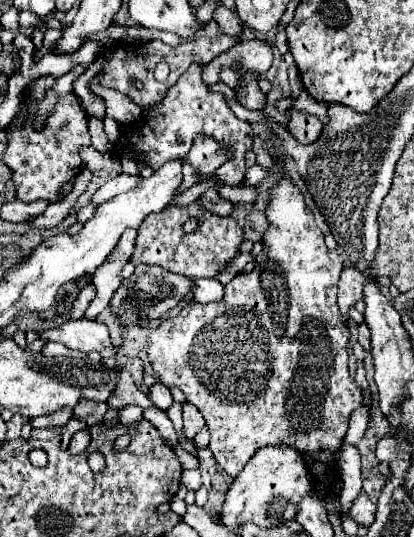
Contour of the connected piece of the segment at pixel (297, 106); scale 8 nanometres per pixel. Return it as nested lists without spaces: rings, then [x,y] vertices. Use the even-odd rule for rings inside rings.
[[[302,88],[302,92],[298,96],[288,96],[288,98],[292,100],[292,106],[288,108],[288,112],[292,112],[292,110],[306,112],[306,114],[318,116],[324,124],[326,124],[326,120],[330,120],[330,116],[328,116],[328,104],[314,100],[304,88]]]

